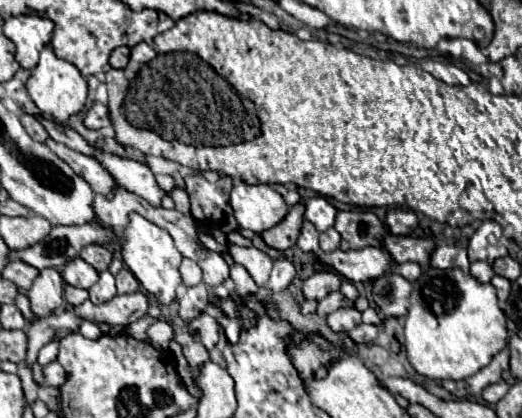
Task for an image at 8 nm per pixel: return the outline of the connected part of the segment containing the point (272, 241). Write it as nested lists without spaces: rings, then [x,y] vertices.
[[[301,203],[291,207],[287,217],[279,225],[275,225],[275,227],[271,227],[271,229],[261,233],[263,241],[271,249],[277,249],[277,251],[285,251],[285,249],[293,247],[297,243],[297,237],[299,237],[299,231],[301,231],[303,211],[305,211],[305,207]]]

